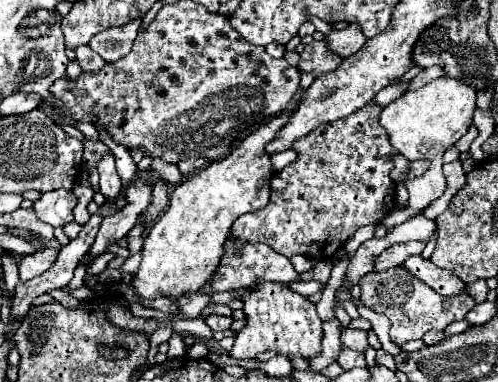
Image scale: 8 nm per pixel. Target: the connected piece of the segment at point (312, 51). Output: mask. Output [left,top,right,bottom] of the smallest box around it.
[300,41,340,77]

